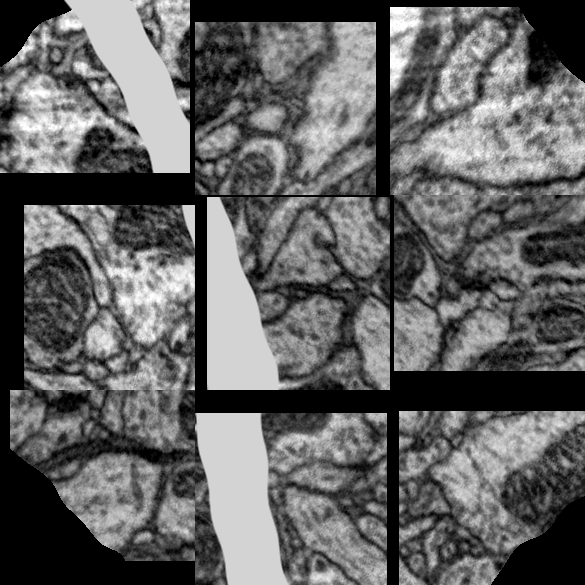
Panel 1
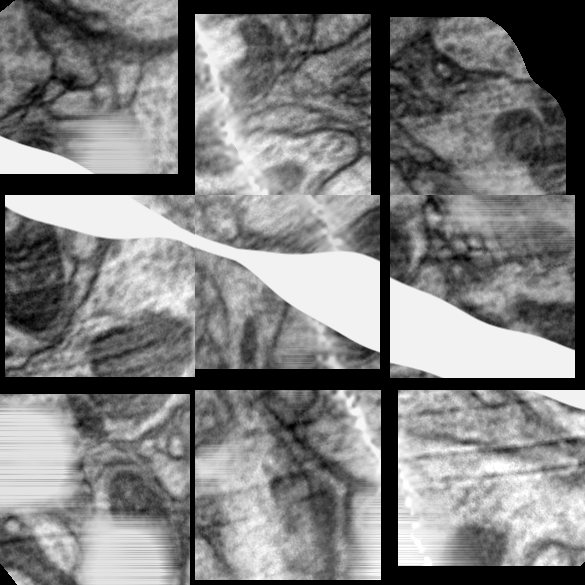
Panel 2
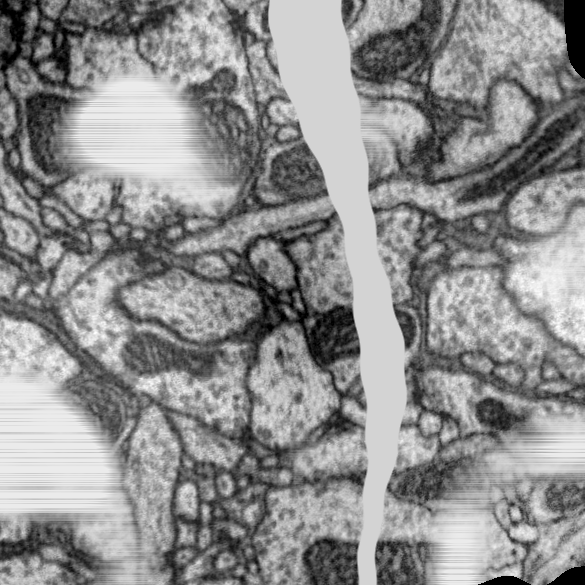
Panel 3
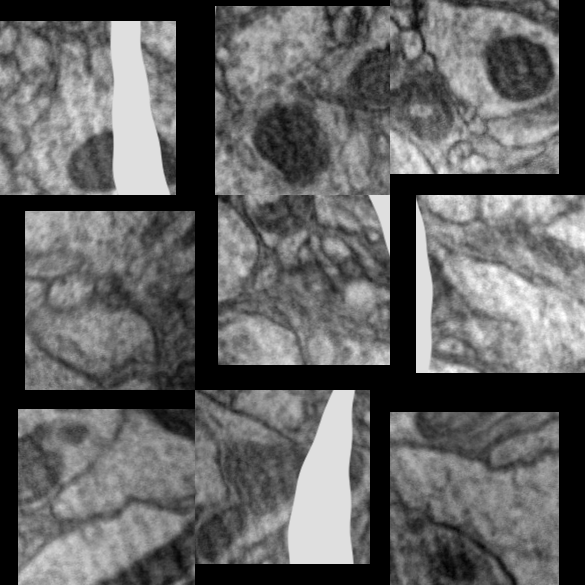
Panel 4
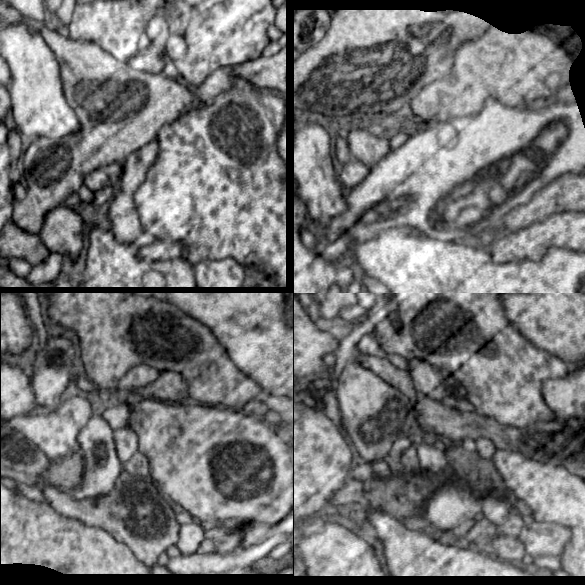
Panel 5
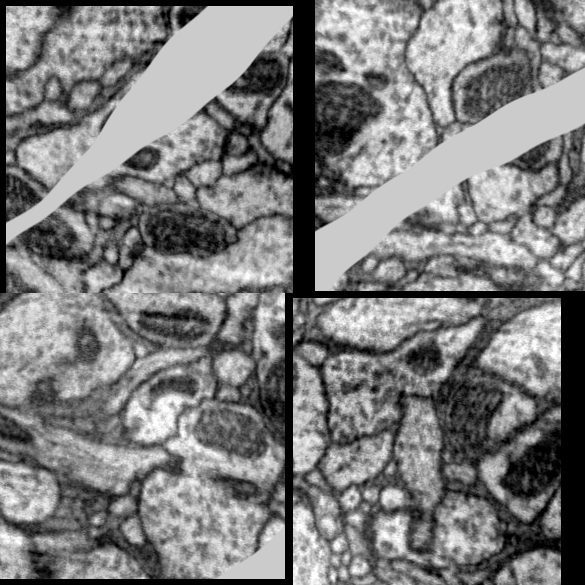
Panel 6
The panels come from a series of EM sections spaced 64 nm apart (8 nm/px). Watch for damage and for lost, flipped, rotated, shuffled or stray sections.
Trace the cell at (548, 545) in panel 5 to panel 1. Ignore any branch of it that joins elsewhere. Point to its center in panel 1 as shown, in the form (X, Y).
(433, 539)

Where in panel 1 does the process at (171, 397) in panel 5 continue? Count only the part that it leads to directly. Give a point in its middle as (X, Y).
(517, 212)

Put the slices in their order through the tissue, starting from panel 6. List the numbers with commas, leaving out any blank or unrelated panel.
6, 3, 1, 2, 4, 5

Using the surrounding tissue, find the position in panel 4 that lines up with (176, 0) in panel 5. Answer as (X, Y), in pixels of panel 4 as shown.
(225, 10)

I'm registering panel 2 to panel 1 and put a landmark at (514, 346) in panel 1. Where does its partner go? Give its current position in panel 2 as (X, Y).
(503, 207)

